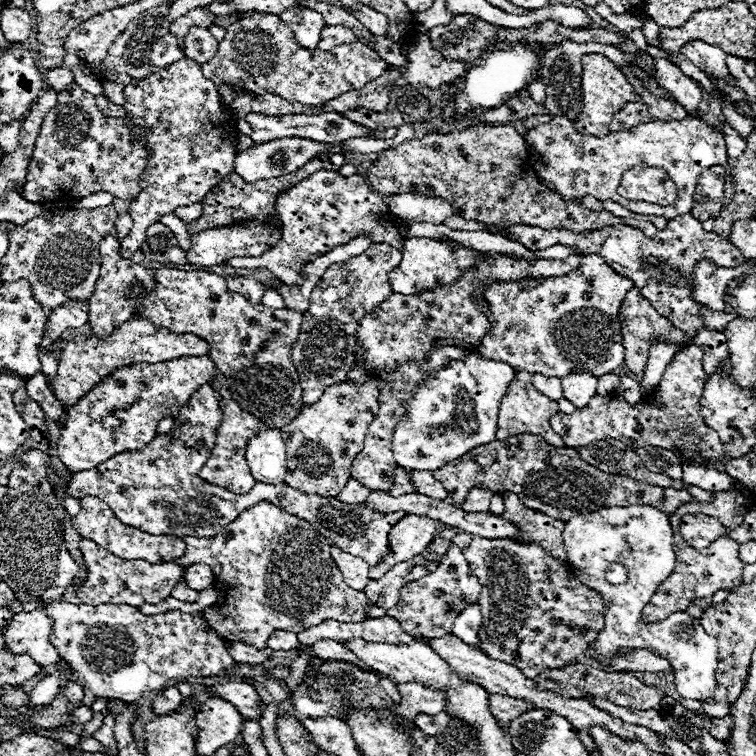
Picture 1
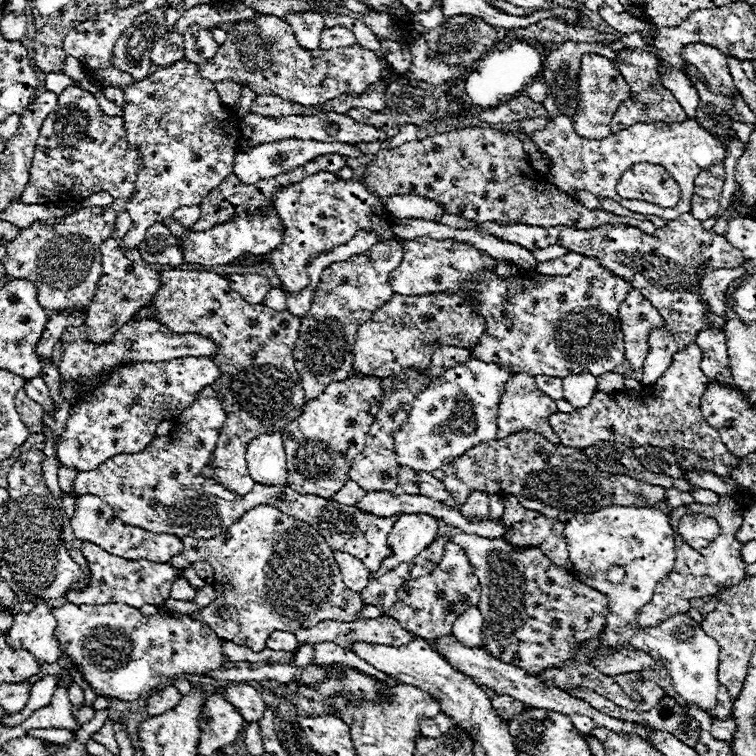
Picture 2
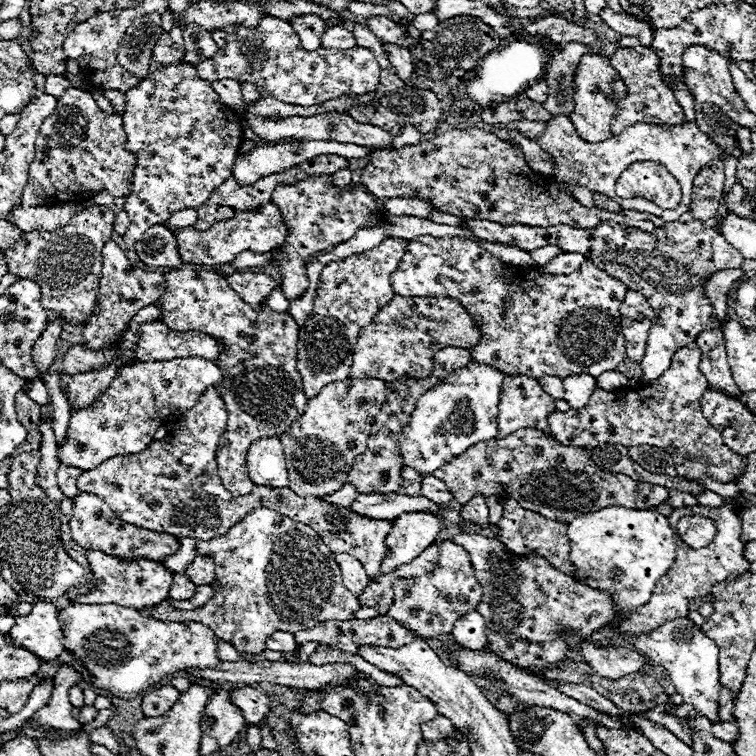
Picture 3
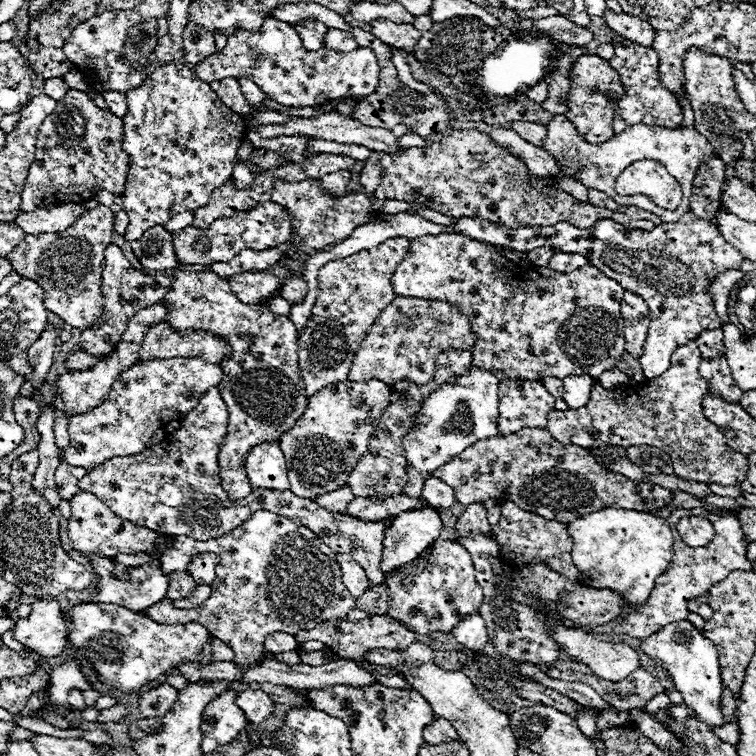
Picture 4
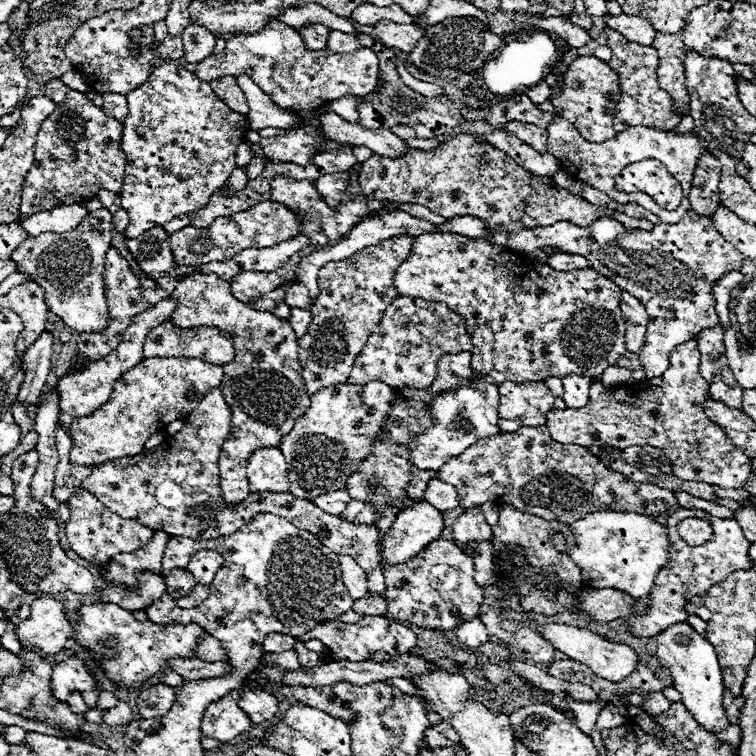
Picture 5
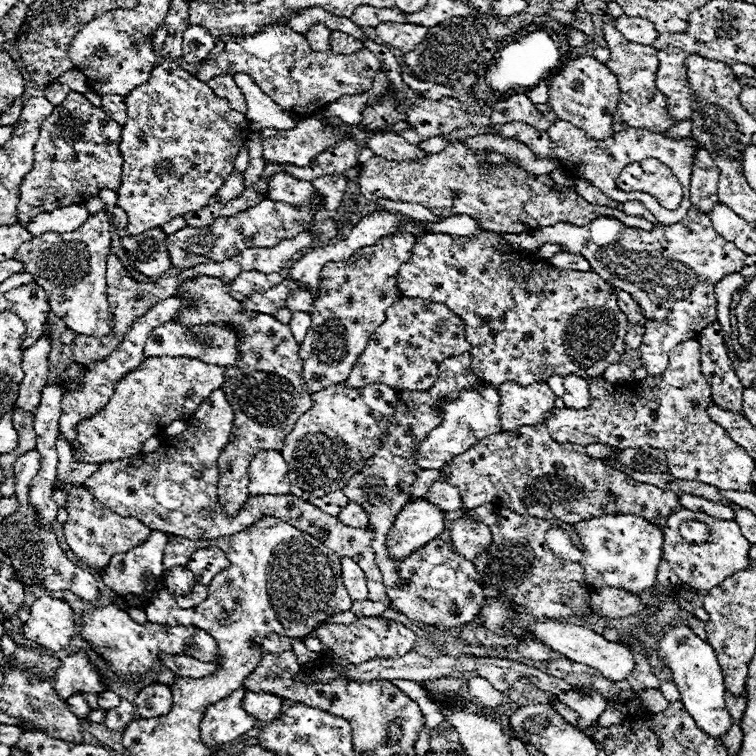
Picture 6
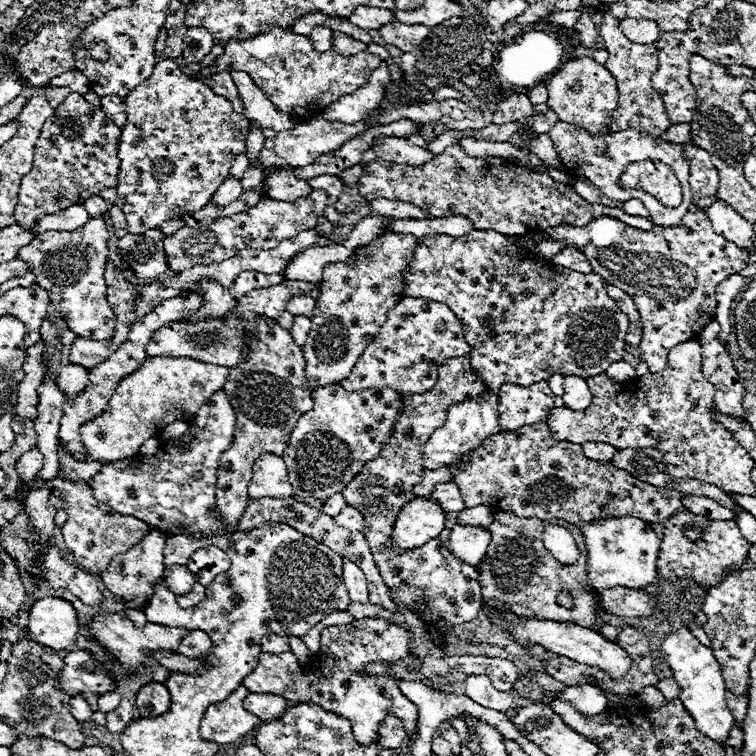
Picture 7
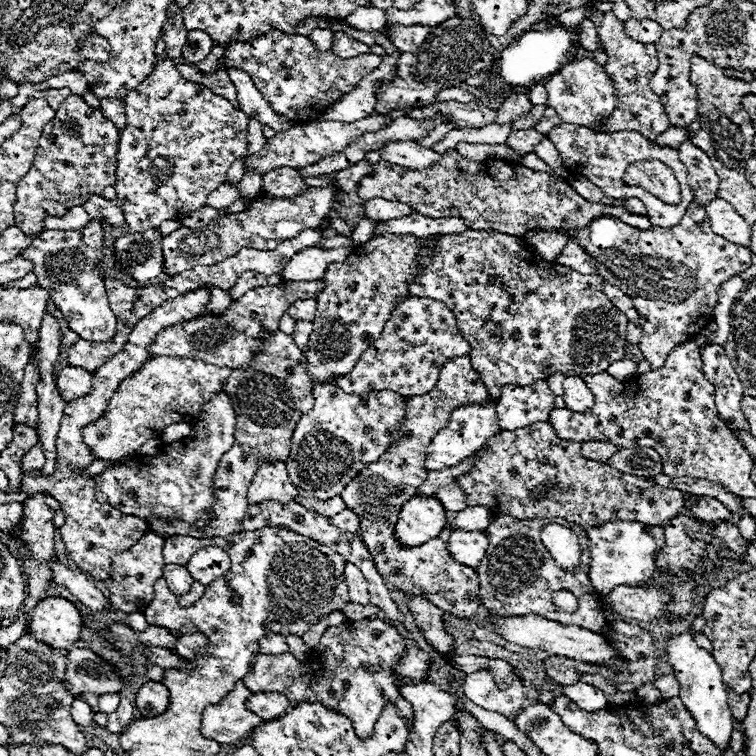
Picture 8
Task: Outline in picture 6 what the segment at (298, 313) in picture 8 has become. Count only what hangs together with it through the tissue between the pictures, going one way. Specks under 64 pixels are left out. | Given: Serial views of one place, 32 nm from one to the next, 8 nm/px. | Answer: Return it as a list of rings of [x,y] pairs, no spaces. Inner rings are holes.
[[[296,288],[290,298],[286,298],[286,306],[294,312],[294,310],[302,310],[302,312],[312,312],[314,306],[314,298],[306,288]]]

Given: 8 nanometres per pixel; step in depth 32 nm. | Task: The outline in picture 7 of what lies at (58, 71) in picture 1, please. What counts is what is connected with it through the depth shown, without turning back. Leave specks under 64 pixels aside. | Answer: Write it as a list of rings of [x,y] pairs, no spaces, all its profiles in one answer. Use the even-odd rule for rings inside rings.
[[[50,86],[50,88],[44,90],[44,96],[46,96],[46,100],[50,100],[50,106],[52,106],[52,108],[58,108],[60,102],[62,102],[68,94],[70,94],[70,90],[68,90],[68,88],[62,88],[62,86]]]

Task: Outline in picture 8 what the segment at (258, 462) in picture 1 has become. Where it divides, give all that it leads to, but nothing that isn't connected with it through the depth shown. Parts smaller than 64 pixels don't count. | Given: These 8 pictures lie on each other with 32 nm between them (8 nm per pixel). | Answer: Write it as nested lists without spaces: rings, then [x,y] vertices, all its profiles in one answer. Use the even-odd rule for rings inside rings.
[[[262,462],[248,488],[248,502],[256,504],[262,500],[288,502],[298,496],[294,484],[288,478],[284,462]]]

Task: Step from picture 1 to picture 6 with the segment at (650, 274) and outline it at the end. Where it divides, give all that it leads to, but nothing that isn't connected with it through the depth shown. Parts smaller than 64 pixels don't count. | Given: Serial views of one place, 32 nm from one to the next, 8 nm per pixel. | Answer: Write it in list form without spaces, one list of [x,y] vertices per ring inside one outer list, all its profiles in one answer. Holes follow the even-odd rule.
[[[690,208],[682,222],[672,226],[656,224],[650,232],[638,232],[638,228],[628,228],[615,218],[603,216],[586,228],[554,224],[554,228],[534,228],[534,232],[500,236],[520,251],[533,252],[543,244],[560,244],[562,250],[580,252],[596,274],[612,286],[630,292],[646,316],[640,360],[648,376],[658,376],[668,368],[668,352],[676,344],[696,338],[706,326],[718,322],[714,286],[726,274],[740,272],[746,260],[746,254],[714,232],[712,220],[696,212],[696,208]],[[452,216],[444,218],[442,222],[428,224],[426,232],[450,232],[452,236],[474,236],[474,232],[482,232],[478,226],[478,220],[472,220],[470,216]]]

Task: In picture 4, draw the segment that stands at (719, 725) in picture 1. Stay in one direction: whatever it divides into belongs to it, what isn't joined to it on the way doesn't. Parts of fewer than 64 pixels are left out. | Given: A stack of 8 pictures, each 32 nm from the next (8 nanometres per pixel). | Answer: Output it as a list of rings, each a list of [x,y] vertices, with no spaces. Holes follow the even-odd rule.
[[[736,724],[718,726],[718,728],[712,728],[712,732],[714,732],[718,738],[726,738],[726,742],[730,742],[730,744],[736,744],[736,742],[738,742],[738,736],[740,736],[740,730],[738,730]]]

